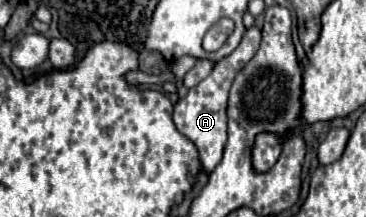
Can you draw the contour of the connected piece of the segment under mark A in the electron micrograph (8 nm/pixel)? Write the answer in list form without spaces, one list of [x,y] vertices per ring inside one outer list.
[[[257,27],[247,29],[241,45],[229,57],[219,61],[213,67],[209,77],[205,77],[199,85],[191,87],[189,93],[175,103],[173,121],[175,121],[177,129],[195,143],[205,173],[211,173],[223,157],[223,147],[227,143],[227,97],[229,97],[229,89],[233,85],[233,77],[253,59],[253,55],[259,49],[259,43],[261,43],[261,31]]]

